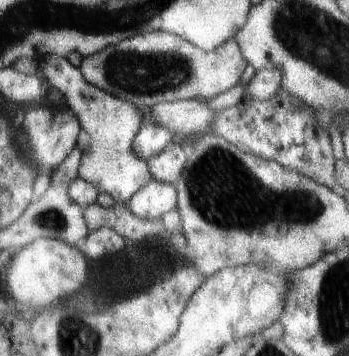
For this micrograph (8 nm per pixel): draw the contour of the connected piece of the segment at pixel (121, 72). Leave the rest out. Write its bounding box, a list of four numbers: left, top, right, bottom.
[82,31,246,108]

